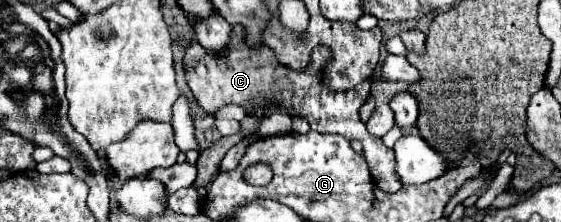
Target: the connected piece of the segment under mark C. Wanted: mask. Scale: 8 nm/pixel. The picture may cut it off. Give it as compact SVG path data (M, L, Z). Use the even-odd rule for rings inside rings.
M233 26L229 46L219 56L209 54L199 42L193 42L185 52L185 78L197 104L207 114L215 114L225 104L239 104L247 110L249 116L257 118L265 118L275 112L307 118L311 130L317 130L321 134L341 134L347 140L359 140L363 144L363 154L371 168L371 174L383 192L397 192L401 188L401 182L397 178L397 166L393 162L393 150L381 150L381 138L369 134L367 126L359 120L359 108L371 92L369 80L357 84L351 92L329 90L323 72L333 54L327 46L317 46L317 54L311 58L309 66L301 70L281 66L273 60L265 60L261 54L263 46L251 48L247 44L243 26Z

